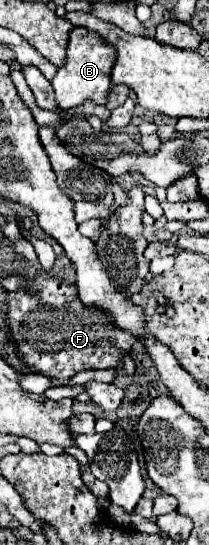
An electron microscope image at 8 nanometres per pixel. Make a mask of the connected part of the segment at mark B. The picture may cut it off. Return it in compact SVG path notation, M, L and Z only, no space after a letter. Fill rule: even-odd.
M73 28L69 44L67 44L67 66L57 70L57 76L51 80L55 90L57 106L63 110L81 106L85 100L95 100L97 104L105 104L107 92L111 90L111 68L115 64L117 52L103 38L87 28Z

